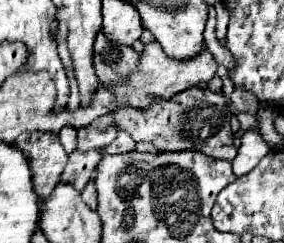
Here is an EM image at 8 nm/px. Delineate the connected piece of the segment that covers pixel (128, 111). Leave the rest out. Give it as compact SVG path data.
M190 88L180 94L176 94L170 100L152 100L148 108L132 108L132 106L116 106L112 110L114 124L118 130L126 130L136 142L148 140L152 142L158 150L200 150L212 158L218 160L234 160L236 148L234 148L234 138L230 130L230 112L226 106L224 96L218 92L210 92L208 88Z

